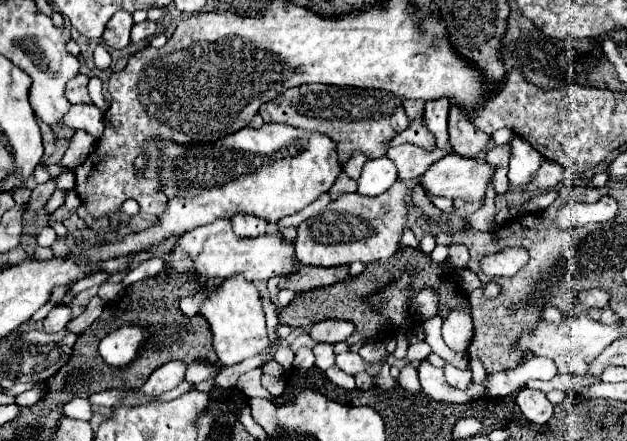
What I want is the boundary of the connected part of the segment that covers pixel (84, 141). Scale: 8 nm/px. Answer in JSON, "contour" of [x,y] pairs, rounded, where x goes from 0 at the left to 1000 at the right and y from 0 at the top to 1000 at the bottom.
{"contour":[[[123,295],[113,313],[113,327],[110,327],[107,345],[100,349],[100,363],[97,363],[100,381],[104,385],[113,385],[113,381],[120,385],[139,358],[139,349],[148,340],[148,327],[152,327],[152,313],[145,304],[139,304],[132,295]]]}

